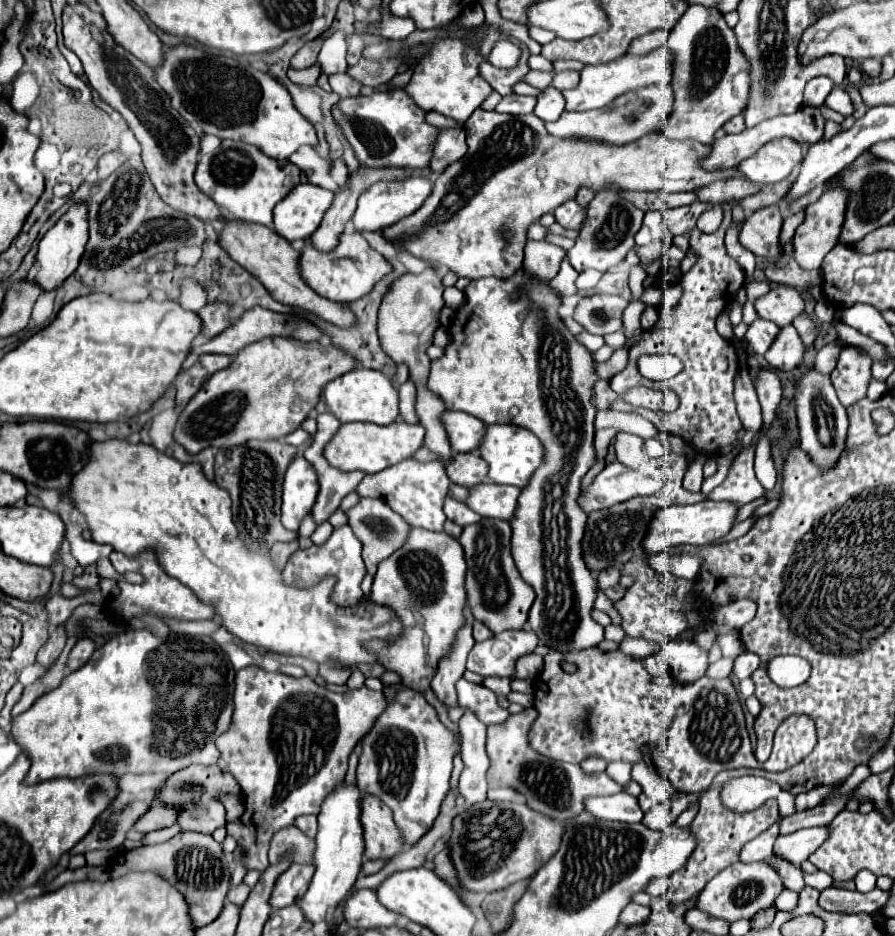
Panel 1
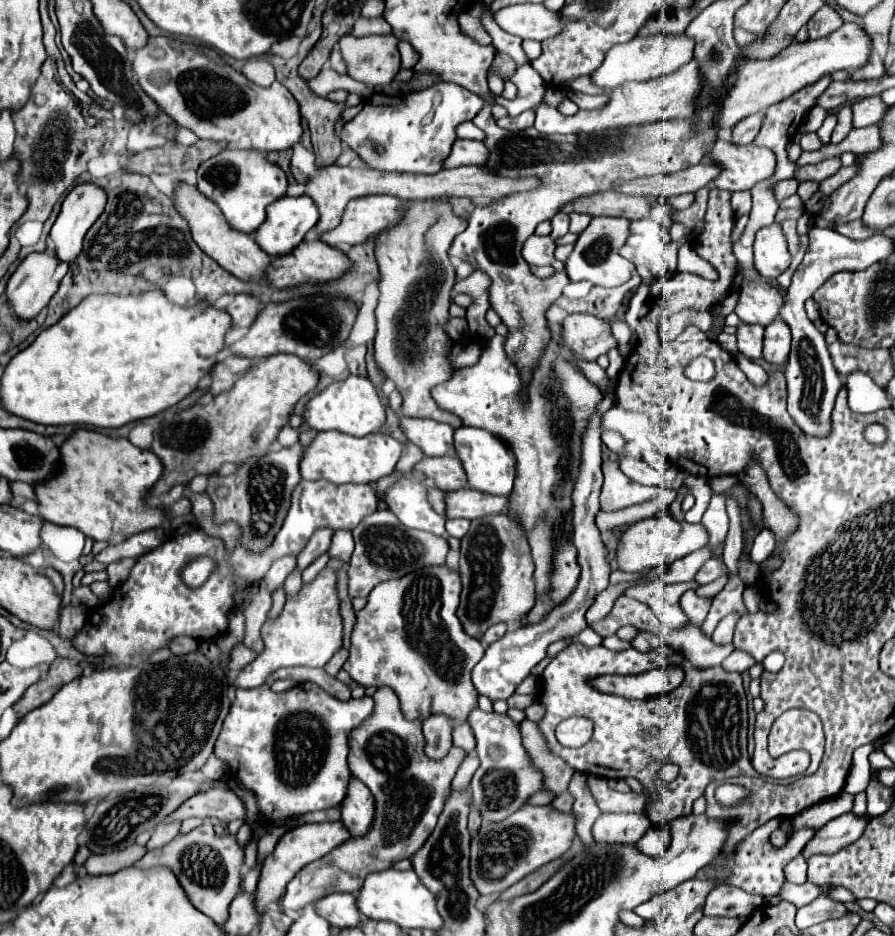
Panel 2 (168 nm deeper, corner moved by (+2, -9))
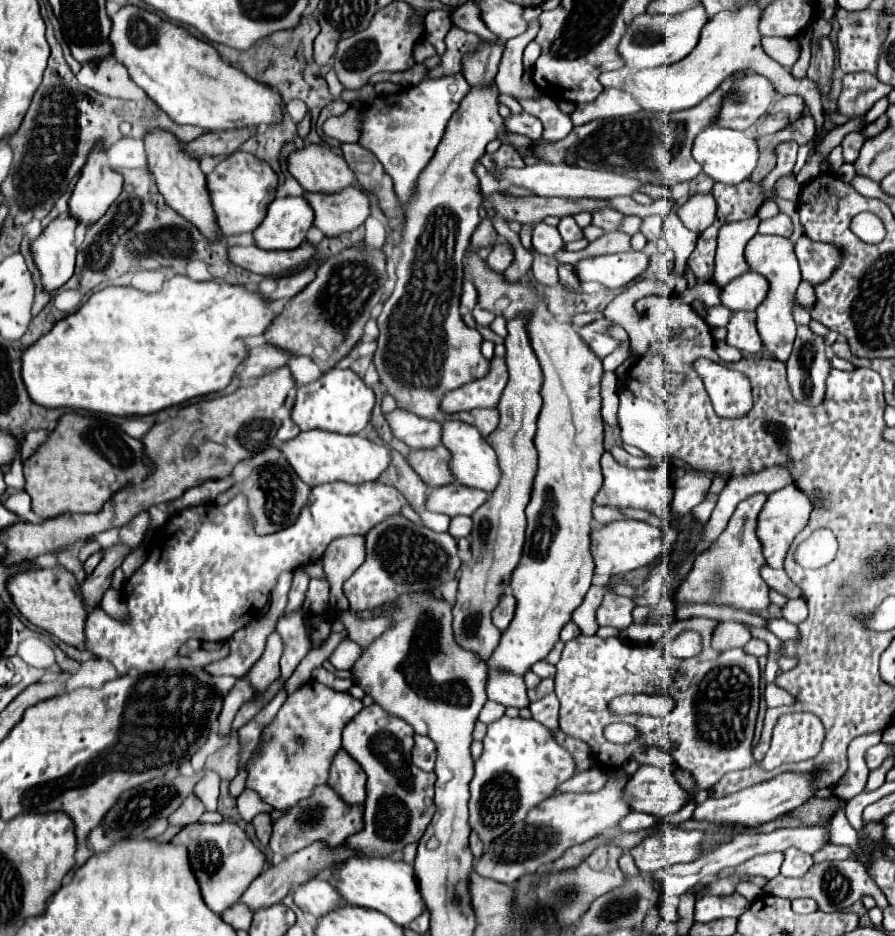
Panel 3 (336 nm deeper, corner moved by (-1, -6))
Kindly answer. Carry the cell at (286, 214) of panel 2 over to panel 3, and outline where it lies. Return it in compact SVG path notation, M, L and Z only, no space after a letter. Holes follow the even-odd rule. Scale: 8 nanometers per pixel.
M304 197L274 199L262 225L254 231L254 243L266 251L296 249L314 223L314 211Z

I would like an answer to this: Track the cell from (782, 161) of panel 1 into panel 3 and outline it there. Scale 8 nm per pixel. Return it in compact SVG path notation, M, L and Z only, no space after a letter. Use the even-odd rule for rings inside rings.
M712 125L696 137L694 147L692 147L692 157L702 165L704 173L712 177L714 181L720 181L726 185L738 185L740 181L752 175L760 157L760 149L758 149L758 141L752 139L748 133Z

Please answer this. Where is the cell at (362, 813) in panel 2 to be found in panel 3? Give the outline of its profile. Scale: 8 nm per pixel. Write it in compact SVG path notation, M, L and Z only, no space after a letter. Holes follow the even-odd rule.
M340 749L330 767L328 785L348 803L348 805L364 805L366 801L366 777L360 765Z

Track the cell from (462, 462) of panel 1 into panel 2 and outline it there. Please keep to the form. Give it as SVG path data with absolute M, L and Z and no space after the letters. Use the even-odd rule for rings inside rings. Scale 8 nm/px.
M441 456L441 458L423 458L415 464L415 472L421 472L425 478L429 478L439 490L451 492L459 490L467 484L465 470L461 468L461 462L453 456Z

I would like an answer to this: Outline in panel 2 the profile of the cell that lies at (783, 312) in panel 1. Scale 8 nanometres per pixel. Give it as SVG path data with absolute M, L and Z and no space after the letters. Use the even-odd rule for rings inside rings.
M761 278L757 282L747 282L739 290L739 300L735 306L735 314L741 322L767 326L779 314L783 304L783 294L771 286L769 280Z

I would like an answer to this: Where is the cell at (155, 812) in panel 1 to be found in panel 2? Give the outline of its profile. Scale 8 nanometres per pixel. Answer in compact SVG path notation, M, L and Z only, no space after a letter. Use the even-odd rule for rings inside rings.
M211 788L205 794L195 794L181 804L181 808L173 812L167 822L185 820L191 816L231 822L235 818L245 818L245 806L231 788Z

